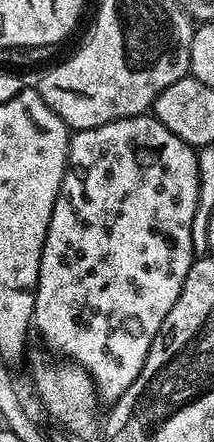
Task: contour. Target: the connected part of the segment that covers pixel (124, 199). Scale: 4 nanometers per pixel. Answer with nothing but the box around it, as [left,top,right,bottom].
[32,124,198,402]

